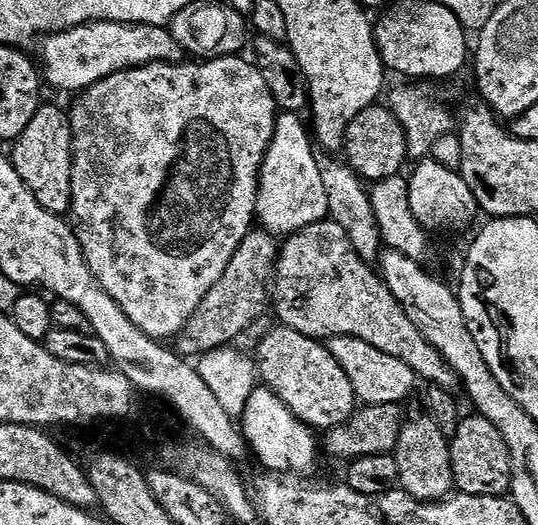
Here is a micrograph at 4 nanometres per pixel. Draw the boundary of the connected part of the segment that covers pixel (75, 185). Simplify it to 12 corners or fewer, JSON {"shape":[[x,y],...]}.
{"shape":[[249,58],[75,99],[74,234],[152,339],[255,226],[280,114]]}

